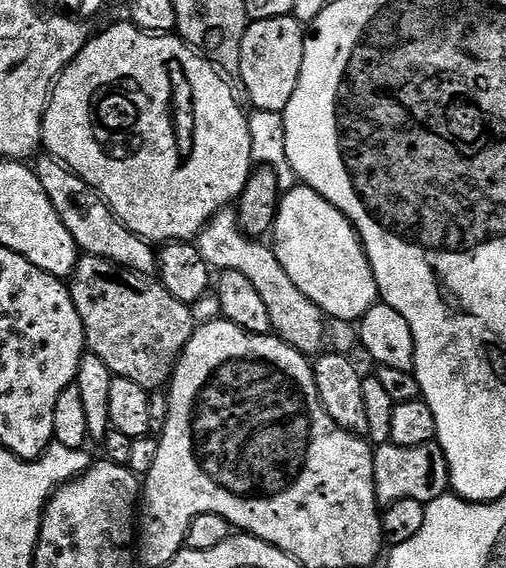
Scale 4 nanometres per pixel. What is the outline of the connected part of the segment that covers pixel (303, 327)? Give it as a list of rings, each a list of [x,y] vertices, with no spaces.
[[[226,207],[218,211],[195,239],[199,255],[214,270],[239,271],[239,275],[247,275],[247,280],[255,286],[255,292],[263,299],[267,311],[271,314],[273,333],[286,341],[291,347],[306,355],[317,355],[327,345],[327,318],[321,308],[295,283],[291,283],[291,275],[283,271],[283,263],[275,255],[275,251],[264,240],[248,237],[239,227],[236,208]]]

